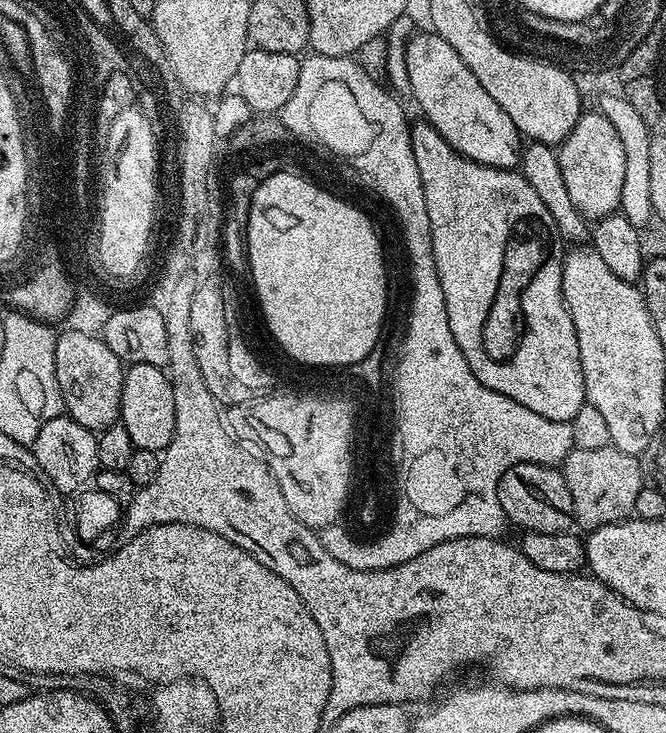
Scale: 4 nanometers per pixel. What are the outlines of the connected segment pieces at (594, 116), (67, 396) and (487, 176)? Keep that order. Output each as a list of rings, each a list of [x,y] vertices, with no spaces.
[[[599,110],[585,111],[577,122],[576,128],[569,134],[568,139],[559,145],[558,155],[562,180],[566,182],[566,190],[570,193],[570,200],[585,218],[592,222],[600,222],[613,215],[621,207],[623,182],[626,181],[627,156],[623,150],[622,139],[618,131],[611,125],[607,117]]]
[[[71,330],[57,335],[56,377],[63,411],[92,432],[99,434],[119,421],[125,371],[125,365],[99,335]]]
[[[427,122],[413,123],[410,131],[412,134],[412,149],[418,166],[418,174],[422,182],[422,194],[426,198],[426,214],[430,214],[430,230],[432,231],[432,249],[434,262],[438,270],[438,278],[442,282],[442,294],[446,302],[446,314],[450,322],[450,330],[474,374],[490,390],[534,410],[534,414],[542,414],[542,418],[563,420],[571,422],[578,414],[578,410],[586,403],[584,390],[584,375],[580,365],[580,346],[576,337],[575,322],[564,302],[563,268],[566,255],[566,241],[561,236],[554,218],[550,218],[550,210],[542,206],[542,198],[534,194],[530,182],[526,182],[519,171],[507,168],[491,168],[473,160],[467,160],[459,152],[454,152],[452,147],[438,134],[433,124]]]

